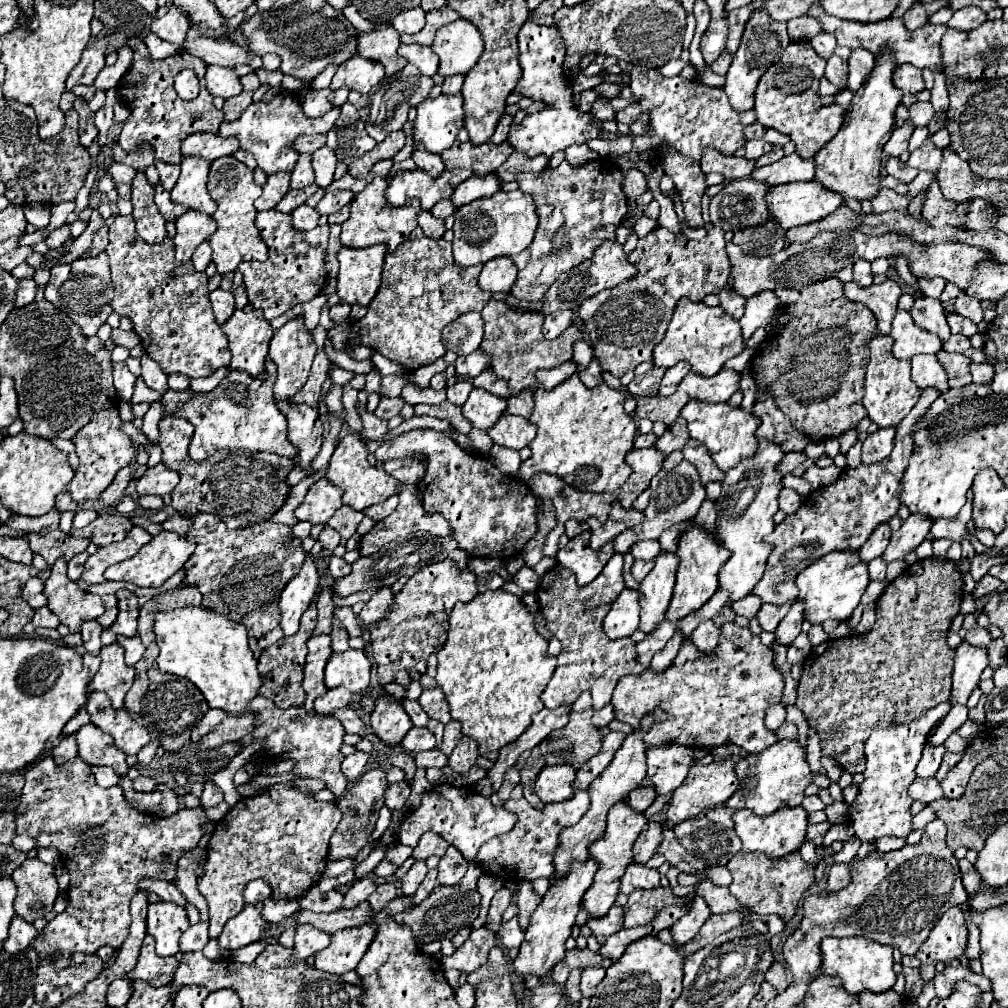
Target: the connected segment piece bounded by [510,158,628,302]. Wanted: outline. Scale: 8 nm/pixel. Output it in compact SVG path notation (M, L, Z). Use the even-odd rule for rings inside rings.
M596 158L590 160L584 166L570 166L568 162L562 162L558 168L546 168L542 172L526 172L526 174L518 174L516 182L518 188L522 192L532 194L534 204L536 204L536 212L540 216L540 224L536 230L536 236L532 240L532 244L528 246L528 250L516 254L512 258L512 262L518 266L518 278L510 290L510 294L518 300L542 300L542 294L546 294L546 290L554 284L554 280L562 274L572 270L574 266L578 266L580 262L592 258L592 252L598 248L598 244L602 244L604 240L614 240L614 230L620 226L620 222L624 220L624 216L628 214L628 202L626 196L622 192L622 170L616 168L612 164L612 160L608 158Z

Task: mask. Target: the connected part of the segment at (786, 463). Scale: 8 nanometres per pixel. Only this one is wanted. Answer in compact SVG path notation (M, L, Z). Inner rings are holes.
M788 452L788 454L784 456L784 460L778 464L778 472L790 474L798 464L804 464L806 460L808 460L808 458L806 458L804 452Z

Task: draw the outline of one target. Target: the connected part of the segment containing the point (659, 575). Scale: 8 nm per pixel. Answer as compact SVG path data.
M660 552L654 560L652 572L642 580L640 584L640 626L644 634L650 634L658 628L660 622L664 622L664 614L668 610L672 588L676 580L676 568L678 558L676 554Z

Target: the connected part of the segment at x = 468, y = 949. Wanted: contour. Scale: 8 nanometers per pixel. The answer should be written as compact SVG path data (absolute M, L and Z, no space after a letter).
M478 928L472 930L472 936L452 954L452 956L442 956L440 962L444 968L456 968L460 972L474 972L488 960L488 952L496 946L496 936L488 928Z

